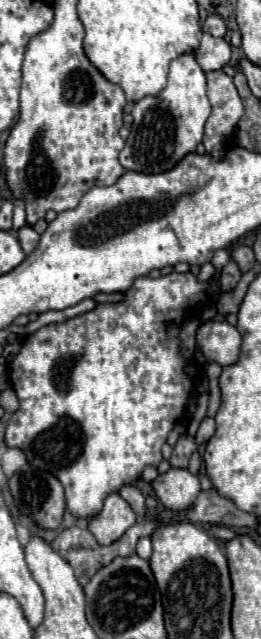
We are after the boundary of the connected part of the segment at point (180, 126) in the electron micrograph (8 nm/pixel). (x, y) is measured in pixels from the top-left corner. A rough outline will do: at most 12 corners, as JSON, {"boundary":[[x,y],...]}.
{"boundary":[[194,52],[132,108],[120,164],[166,172],[196,150],[210,116]]}

